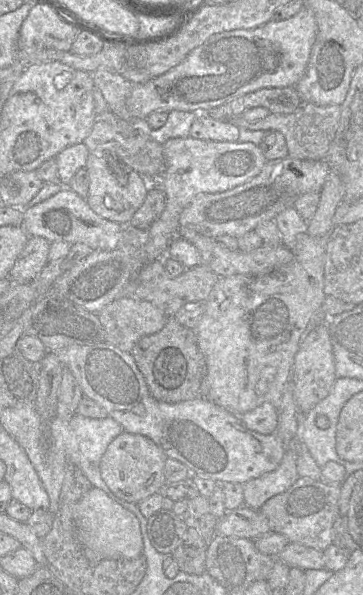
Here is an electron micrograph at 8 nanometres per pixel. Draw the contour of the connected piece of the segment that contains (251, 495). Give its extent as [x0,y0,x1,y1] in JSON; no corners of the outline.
[243,449,299,510]

